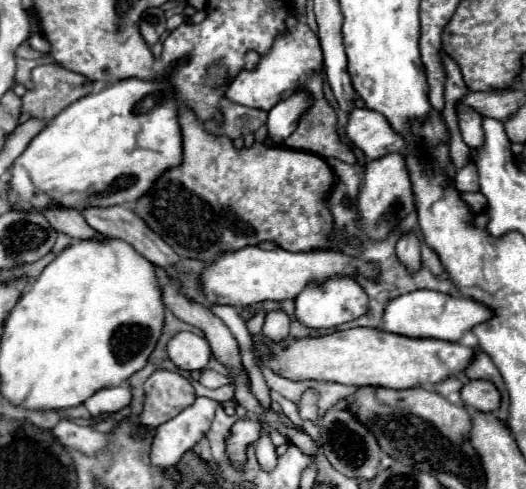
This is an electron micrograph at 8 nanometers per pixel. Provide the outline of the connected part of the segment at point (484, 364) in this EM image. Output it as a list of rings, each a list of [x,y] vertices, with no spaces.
[[[477,353],[473,363],[465,369],[465,375],[469,379],[485,379],[485,381],[491,381],[499,393],[501,393],[501,407],[495,411],[497,419],[507,423],[507,407],[509,407],[509,395],[507,395],[507,389],[505,389],[505,383],[503,383],[503,377],[499,375],[499,369],[495,367],[495,363],[491,363],[491,359],[487,359],[487,355],[483,353]]]

